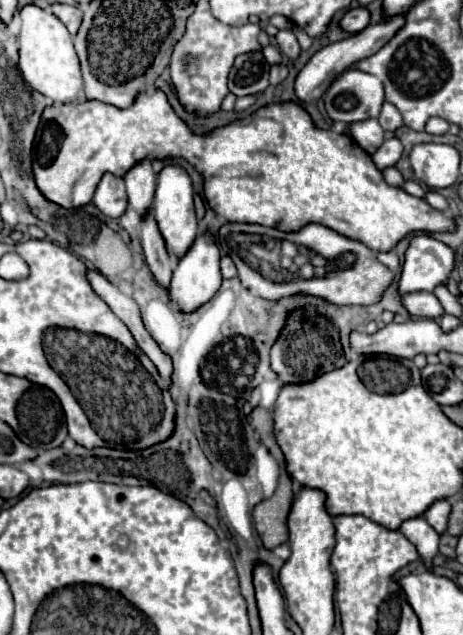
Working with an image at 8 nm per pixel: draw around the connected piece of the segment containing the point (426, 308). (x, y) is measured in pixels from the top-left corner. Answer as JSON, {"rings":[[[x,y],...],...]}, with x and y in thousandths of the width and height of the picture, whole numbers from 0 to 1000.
{"rings":[[[907,458],[907,461],[877,461],[868,465],[868,480],[890,499],[920,499],[920,502],[942,502],[959,496],[946,471],[937,461]]]}

